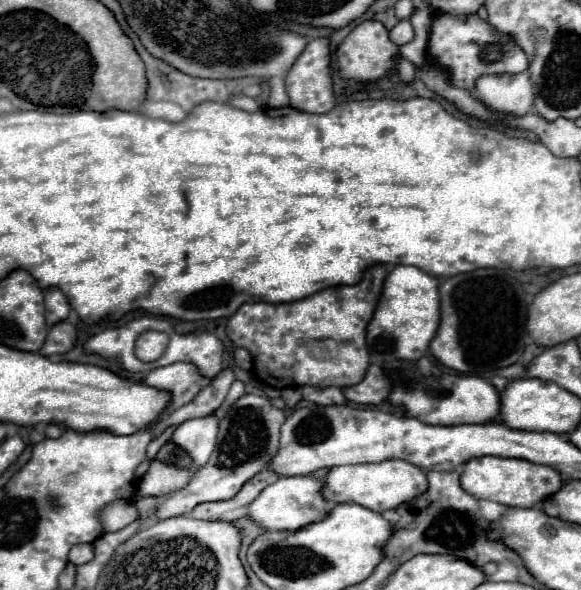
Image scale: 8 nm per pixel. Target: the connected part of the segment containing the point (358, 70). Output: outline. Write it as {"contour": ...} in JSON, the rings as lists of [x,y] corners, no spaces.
{"contour":[[[365,20],[353,28],[353,32],[337,46],[335,56],[339,62],[339,74],[345,80],[357,82],[375,82],[383,76],[391,76],[397,68],[395,56],[399,54],[399,46],[389,40],[387,28],[377,20]]]}

